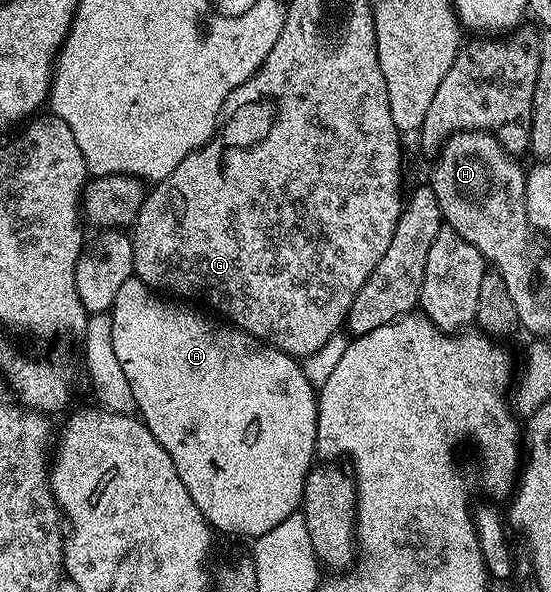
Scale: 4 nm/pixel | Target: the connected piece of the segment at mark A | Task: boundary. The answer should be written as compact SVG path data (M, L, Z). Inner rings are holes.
M132 275L125 279L121 291L117 291L117 299L113 303L110 314L113 319L113 351L117 355L117 363L121 363L121 371L125 371L125 379L129 381L129 388L133 391L135 408L138 416L153 431L157 443L169 451L173 459L173 467L177 467L177 475L181 483L185 483L185 491L197 503L201 515L207 520L212 530L223 533L232 533L235 537L254 539L265 535L277 527L277 523L284 521L290 513L296 512L303 504L303 488L305 479L313 468L316 460L315 440L317 439L317 400L316 386L307 378L304 366L288 353L265 345L256 337L250 337L242 329L236 329L230 323L218 325L206 312L198 313L198 308L184 303L179 299L168 299L156 290L149 288L145 282Z

